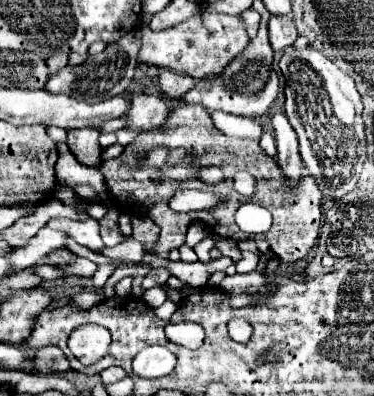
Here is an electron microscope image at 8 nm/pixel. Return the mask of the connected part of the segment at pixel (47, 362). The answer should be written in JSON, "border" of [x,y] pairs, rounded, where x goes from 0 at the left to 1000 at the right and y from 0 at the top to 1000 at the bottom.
{"border":[[[120,874],[104,879],[94,889],[88,904],[94,919],[94,939],[104,944],[158,944],[158,939],[179,939],[184,934],[184,909],[174,904],[174,894],[152,879],[152,874]]]}

